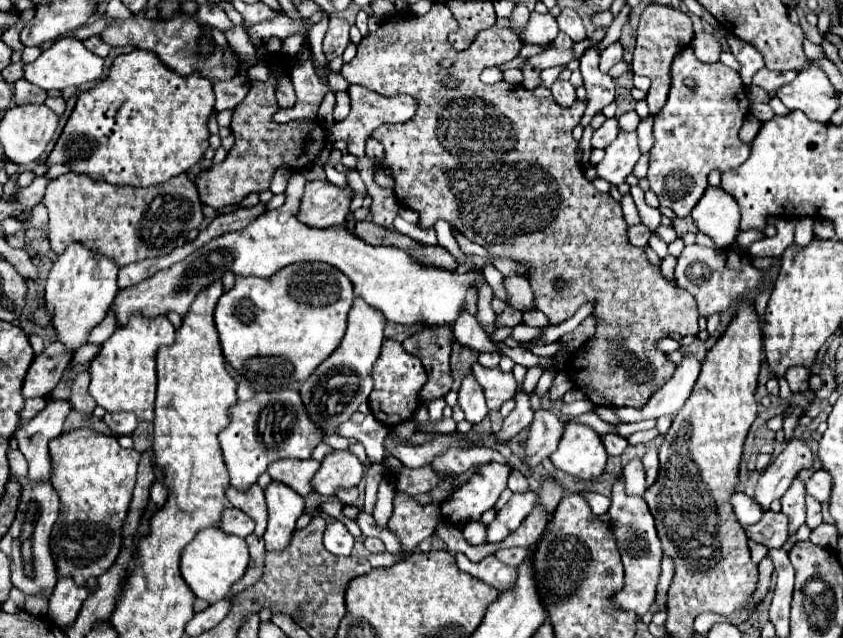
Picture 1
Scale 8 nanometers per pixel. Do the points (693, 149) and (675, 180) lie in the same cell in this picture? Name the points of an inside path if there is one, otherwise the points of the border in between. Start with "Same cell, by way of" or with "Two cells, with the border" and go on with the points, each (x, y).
Same cell, by way of (679, 160)

